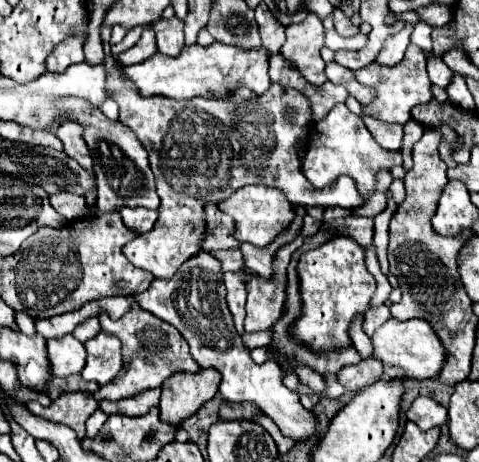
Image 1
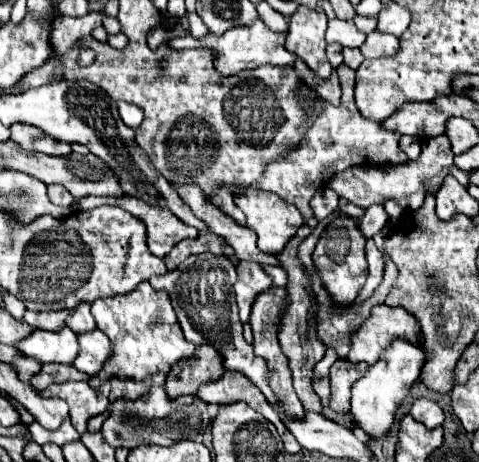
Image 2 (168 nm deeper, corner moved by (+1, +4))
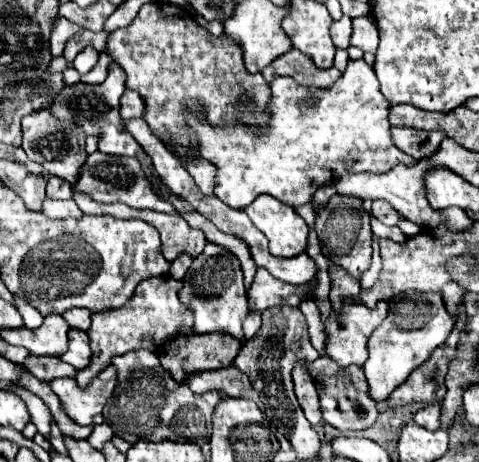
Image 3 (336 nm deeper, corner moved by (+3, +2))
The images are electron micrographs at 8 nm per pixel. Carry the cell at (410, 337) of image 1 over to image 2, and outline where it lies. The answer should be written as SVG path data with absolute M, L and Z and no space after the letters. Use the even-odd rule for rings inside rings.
M386 304L374 306L372 316L352 334L352 350L348 360L354 364L374 364L380 360L380 354L392 346L394 340L406 338L418 346L418 336L420 324L410 312L402 308L390 308Z

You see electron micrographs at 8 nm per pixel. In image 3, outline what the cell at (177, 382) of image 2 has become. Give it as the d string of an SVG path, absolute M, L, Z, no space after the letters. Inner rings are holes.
M190 328L188 332L176 332L176 336L172 336L172 340L168 344L164 344L164 348L158 350L158 356L160 356L162 366L172 372L172 378L184 382L186 372L216 370L216 368L230 366L238 354L240 346L242 346L242 342L234 336L228 336L226 332L198 334L198 332L194 332L194 328Z

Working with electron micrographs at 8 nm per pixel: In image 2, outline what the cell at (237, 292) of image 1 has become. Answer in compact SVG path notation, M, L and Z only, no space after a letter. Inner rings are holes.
M240 262L236 266L236 274L238 274L238 280L234 284L236 304L240 310L242 324L248 324L250 306L256 294L260 294L262 290L268 290L272 286L272 280L264 274L264 270L256 262Z

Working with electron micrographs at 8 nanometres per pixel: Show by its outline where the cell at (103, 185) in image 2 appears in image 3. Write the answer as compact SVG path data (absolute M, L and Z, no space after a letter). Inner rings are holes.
M102 152L90 154L82 172L80 172L80 180L76 184L76 190L86 192L94 200L100 200L100 202L124 202L124 204L128 204L132 208L140 208L140 210L150 208L156 212L178 214L178 210L168 200L162 200L158 196L158 192L154 192L150 178L140 170L140 162L136 158L110 156L110 154L102 154Z

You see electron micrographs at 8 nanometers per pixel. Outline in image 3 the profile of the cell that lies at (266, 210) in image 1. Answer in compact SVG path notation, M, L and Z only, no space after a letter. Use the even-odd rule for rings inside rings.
M258 196L244 212L252 224L268 238L270 252L282 258L294 258L306 250L308 224L292 206L274 196Z

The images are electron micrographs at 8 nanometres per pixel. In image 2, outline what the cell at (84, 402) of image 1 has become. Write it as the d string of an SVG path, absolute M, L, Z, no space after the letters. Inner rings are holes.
M110 380L102 382L98 390L90 388L88 382L64 382L58 386L48 386L40 392L42 398L60 398L70 408L70 420L78 434L86 432L88 418L102 414L108 408Z

